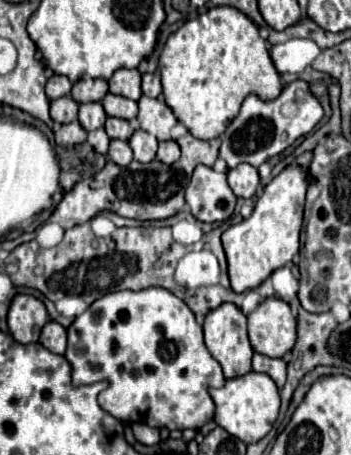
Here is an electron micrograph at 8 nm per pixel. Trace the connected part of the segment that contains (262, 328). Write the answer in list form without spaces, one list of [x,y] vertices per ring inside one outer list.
[[[265,299],[249,313],[249,339],[257,353],[267,357],[283,357],[295,345],[295,315],[291,307],[277,299]]]

